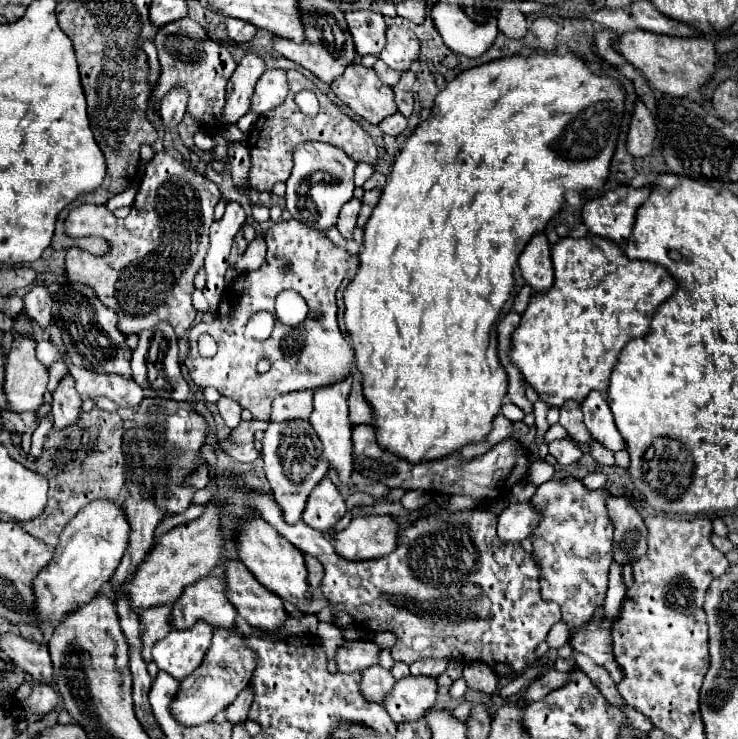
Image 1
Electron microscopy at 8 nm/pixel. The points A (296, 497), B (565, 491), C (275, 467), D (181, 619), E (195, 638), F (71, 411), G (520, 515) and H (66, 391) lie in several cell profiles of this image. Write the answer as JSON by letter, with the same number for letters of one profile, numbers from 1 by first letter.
{"A":1,"B":2,"C":1,"D":3,"E":4,"F":5,"G":6,"H":5}

